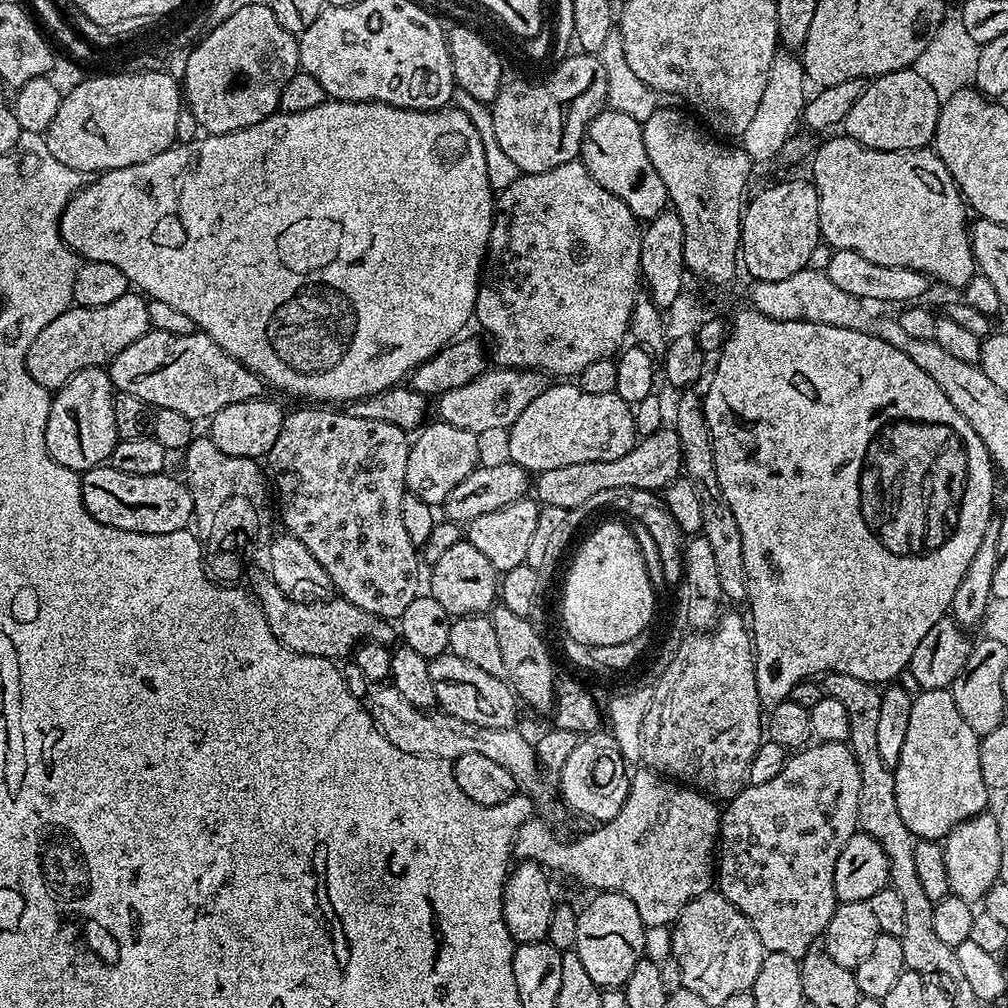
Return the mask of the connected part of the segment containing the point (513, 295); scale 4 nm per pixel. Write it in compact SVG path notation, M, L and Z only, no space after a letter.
M579 159L566 162L562 166L554 166L554 170L521 174L509 188L503 189L494 200L488 254L484 258L484 266L480 274L474 313L475 323L480 323L492 335L492 340L496 343L495 363L501 368L530 368L545 374L553 372L556 375L553 377L556 378L576 378L582 370L586 370L586 366L590 366L590 362L609 359L625 343L623 342L624 336L626 338L629 335L631 310L635 304L638 285L642 280L640 274L641 235L641 225L636 215L630 210L630 206L626 206L622 198L610 194L610 190L603 188L588 173L588 167Z

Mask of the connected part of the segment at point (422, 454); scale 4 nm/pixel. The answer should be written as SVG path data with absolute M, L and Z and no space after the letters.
M443 422L437 425L436 432L421 431L421 436L411 441L404 479L405 489L411 495L433 506L443 505L450 490L454 490L454 486L458 486L458 482L462 482L462 478L466 478L466 474L473 472L481 463L477 433L459 432L457 428Z

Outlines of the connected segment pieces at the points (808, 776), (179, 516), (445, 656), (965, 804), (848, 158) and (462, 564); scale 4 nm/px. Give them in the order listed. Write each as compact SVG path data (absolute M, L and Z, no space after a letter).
M816 742L789 755L785 759L781 772L776 774L770 782L764 782L762 785L748 784L732 800L727 801L726 807L721 811L718 837L718 891L748 919L750 926L754 926L765 953L777 952L799 958L806 954L806 950L810 950L815 940L823 937L838 903L834 890L834 870L838 862L838 854L842 854L842 846L846 846L846 842L850 842L850 838L858 830L856 819L858 818L859 785L858 762L847 743L821 744Z
M110 466L91 468L80 478L82 502L98 522L138 534L174 534L193 523L194 502L183 479L158 474L122 474Z
M449 651L431 657L428 665L430 679L434 681L434 694L439 711L454 718L462 718L462 722L474 722L474 726L479 728L502 730L517 727L518 701L511 684L505 677L486 674L486 670L478 670L478 666L470 666L470 662L453 656Z
M949 689L921 691L913 699L902 758L898 758L894 769L898 814L902 814L902 822L906 822L913 836L943 841L962 822L989 807L990 790L982 776L980 742L981 737L958 714Z
M837 134L832 136L824 145L817 147L810 157L812 163L812 173L810 179L816 185L818 194L818 214L820 215L820 235L825 245L829 244L829 249L849 248L862 258L870 258L870 262L878 262L878 266L906 266L910 270L925 272L933 281L941 280L944 284L956 290L962 290L970 282L970 278L977 275L978 269L976 260L972 256L972 237L970 235L969 209L966 201L960 195L960 189L952 181L952 175L946 170L946 166L940 161L940 157L932 150L917 150L914 152L883 152L874 150L859 144L857 140L850 139L849 136Z
M461 538L442 558L431 561L432 573L427 573L426 588L430 595L453 618L479 616L487 613L498 600L498 573L494 566L467 539Z

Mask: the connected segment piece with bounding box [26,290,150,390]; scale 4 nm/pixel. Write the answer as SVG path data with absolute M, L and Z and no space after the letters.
M126 291L120 298L97 308L68 308L34 342L30 342L30 350L26 354L26 366L30 370L30 378L49 390L59 390L78 370L99 368L112 363L112 359L130 342L138 342L149 332L148 300L139 291Z

